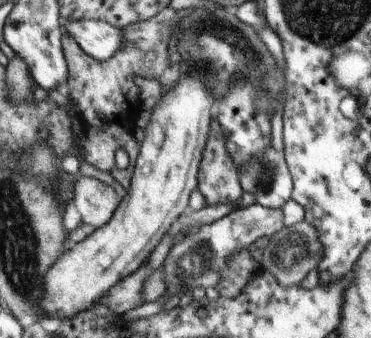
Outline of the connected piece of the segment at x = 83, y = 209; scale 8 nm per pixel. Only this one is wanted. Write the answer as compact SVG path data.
M78 177L73 203L85 226L93 225L93 229L97 229L97 227L107 225L115 215L120 202L121 199L117 195L117 191L111 185L99 181L99 179Z

